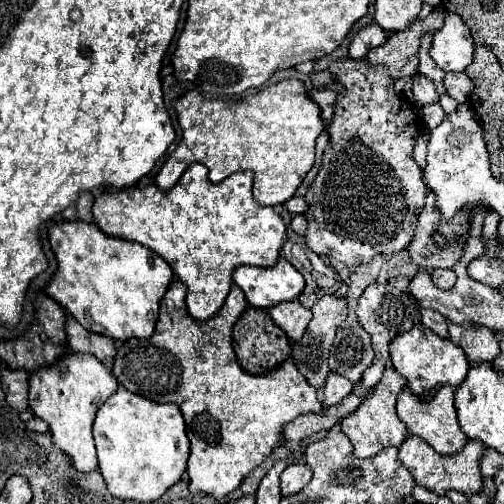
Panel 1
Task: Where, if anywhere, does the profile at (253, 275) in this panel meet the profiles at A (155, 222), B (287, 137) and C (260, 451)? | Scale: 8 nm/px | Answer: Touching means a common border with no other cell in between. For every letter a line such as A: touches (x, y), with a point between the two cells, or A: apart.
A: touches (253, 265)
B: apart
C: touches (242, 292)

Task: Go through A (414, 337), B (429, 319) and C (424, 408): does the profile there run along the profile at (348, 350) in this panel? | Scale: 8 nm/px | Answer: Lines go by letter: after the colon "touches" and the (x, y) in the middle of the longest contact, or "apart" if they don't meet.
A: apart
B: apart
C: apart

